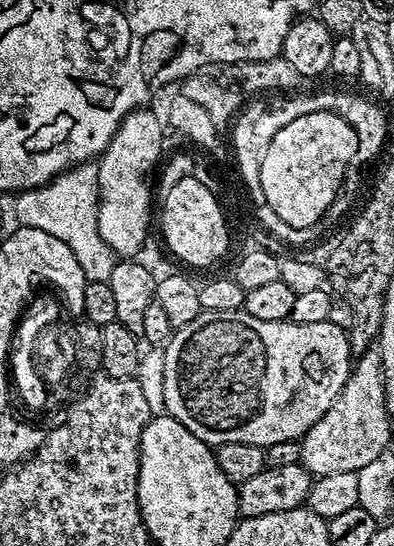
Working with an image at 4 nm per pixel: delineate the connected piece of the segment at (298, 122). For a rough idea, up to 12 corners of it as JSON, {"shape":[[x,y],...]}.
{"shape":[[335,113],[285,123],[260,165],[263,201],[317,223],[353,165]]}

